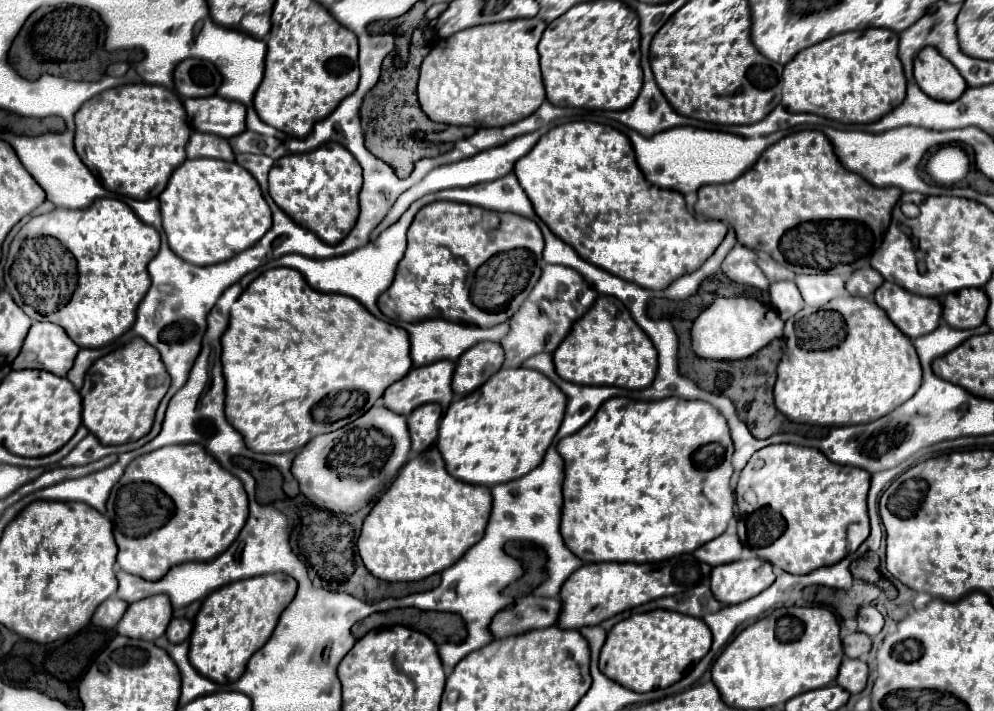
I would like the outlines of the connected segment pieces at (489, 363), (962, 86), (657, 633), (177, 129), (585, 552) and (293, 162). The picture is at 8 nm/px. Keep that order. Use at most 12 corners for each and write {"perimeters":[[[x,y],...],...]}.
{"perimeters":[[[478,342],[454,370],[452,390],[468,396],[502,368],[498,342]],[[936,48],[916,54],[922,92],[944,102],[968,88],[956,66]],[[634,614],[608,632],[600,672],[668,688],[708,654],[700,618]],[[156,84],[104,90],[74,146],[106,190],[156,198],[190,128]],[[606,400],[556,446],[560,534],[660,562],[734,516],[702,400]],[[338,142],[276,160],[272,200],[336,244],[358,218],[362,168]]]}

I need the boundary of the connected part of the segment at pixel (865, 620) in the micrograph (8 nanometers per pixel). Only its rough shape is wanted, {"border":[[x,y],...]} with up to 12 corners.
{"border":[[874,606],[860,608],[858,630],[876,636],[884,618]]}

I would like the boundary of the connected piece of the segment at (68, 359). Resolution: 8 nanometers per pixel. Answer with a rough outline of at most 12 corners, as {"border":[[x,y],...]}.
{"border":[[34,322],[12,370],[66,376],[78,346],[52,322]]}

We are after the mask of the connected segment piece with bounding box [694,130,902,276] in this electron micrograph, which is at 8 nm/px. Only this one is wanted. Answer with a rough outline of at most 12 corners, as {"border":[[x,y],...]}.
{"border":[[822,132],[768,146],[694,212],[796,276],[866,268],[900,188]]}

